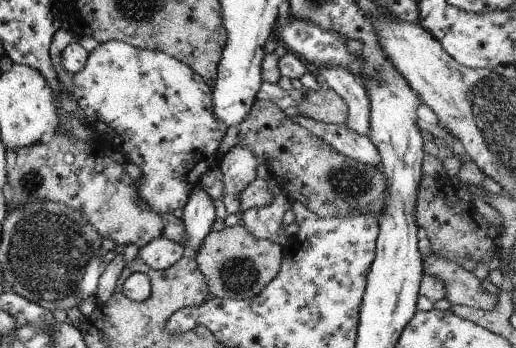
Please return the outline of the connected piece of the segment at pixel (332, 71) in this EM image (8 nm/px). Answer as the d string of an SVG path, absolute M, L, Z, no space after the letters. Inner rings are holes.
M321 66L314 73L321 75L321 77L323 77L323 81L327 83L328 87L337 93L339 97L343 98L343 101L347 106L347 119L344 124L349 129L352 129L355 133L368 137L370 101L367 97L365 88L362 86L360 77L354 76L347 68L344 68L343 66Z

